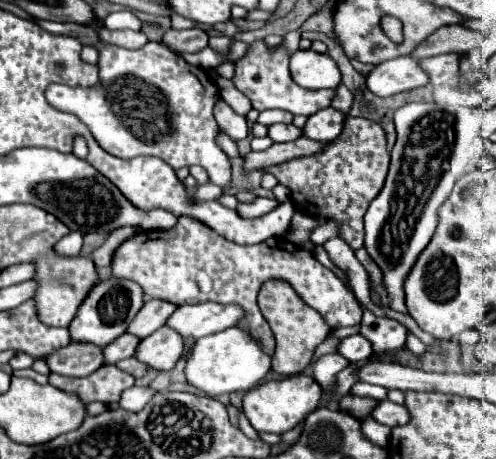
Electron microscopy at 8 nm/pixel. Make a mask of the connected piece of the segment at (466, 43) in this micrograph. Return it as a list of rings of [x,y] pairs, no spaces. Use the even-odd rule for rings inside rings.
[[[442,26],[434,34],[430,34],[410,56],[438,56],[438,54],[448,54],[448,52],[458,52],[458,54],[468,54],[472,48],[480,46],[480,34],[476,30],[464,28],[464,26]],[[452,48],[466,48],[466,50],[452,50]]]

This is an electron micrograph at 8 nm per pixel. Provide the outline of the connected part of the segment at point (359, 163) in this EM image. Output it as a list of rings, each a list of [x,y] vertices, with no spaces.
[[[346,118],[344,130],[338,140],[324,148],[324,154],[294,158],[280,166],[268,166],[266,172],[276,174],[278,184],[290,188],[290,202],[296,212],[336,220],[340,224],[338,236],[352,248],[362,248],[364,214],[370,202],[384,186],[390,166],[390,152],[386,150],[384,130],[366,118]]]

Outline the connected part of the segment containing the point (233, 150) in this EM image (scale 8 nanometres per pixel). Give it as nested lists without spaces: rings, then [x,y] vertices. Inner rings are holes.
[[[220,132],[218,134],[218,144],[220,144],[220,148],[230,156],[230,158],[236,158],[236,156],[240,156],[240,158],[244,158],[240,152],[238,152],[238,146],[236,146],[236,142],[234,140],[230,140],[224,132]]]

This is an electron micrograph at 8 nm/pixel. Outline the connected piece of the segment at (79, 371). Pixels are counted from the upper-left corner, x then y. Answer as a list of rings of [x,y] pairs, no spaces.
[[[70,342],[52,352],[46,360],[50,372],[62,376],[88,376],[104,364],[104,354],[100,346],[92,346],[90,342]]]

